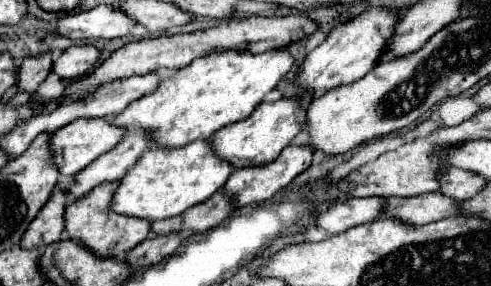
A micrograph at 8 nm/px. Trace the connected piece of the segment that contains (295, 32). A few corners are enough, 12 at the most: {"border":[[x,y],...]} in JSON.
{"border":[[304,16],[232,18],[130,42],[64,96],[222,50],[260,54],[318,26]]}

